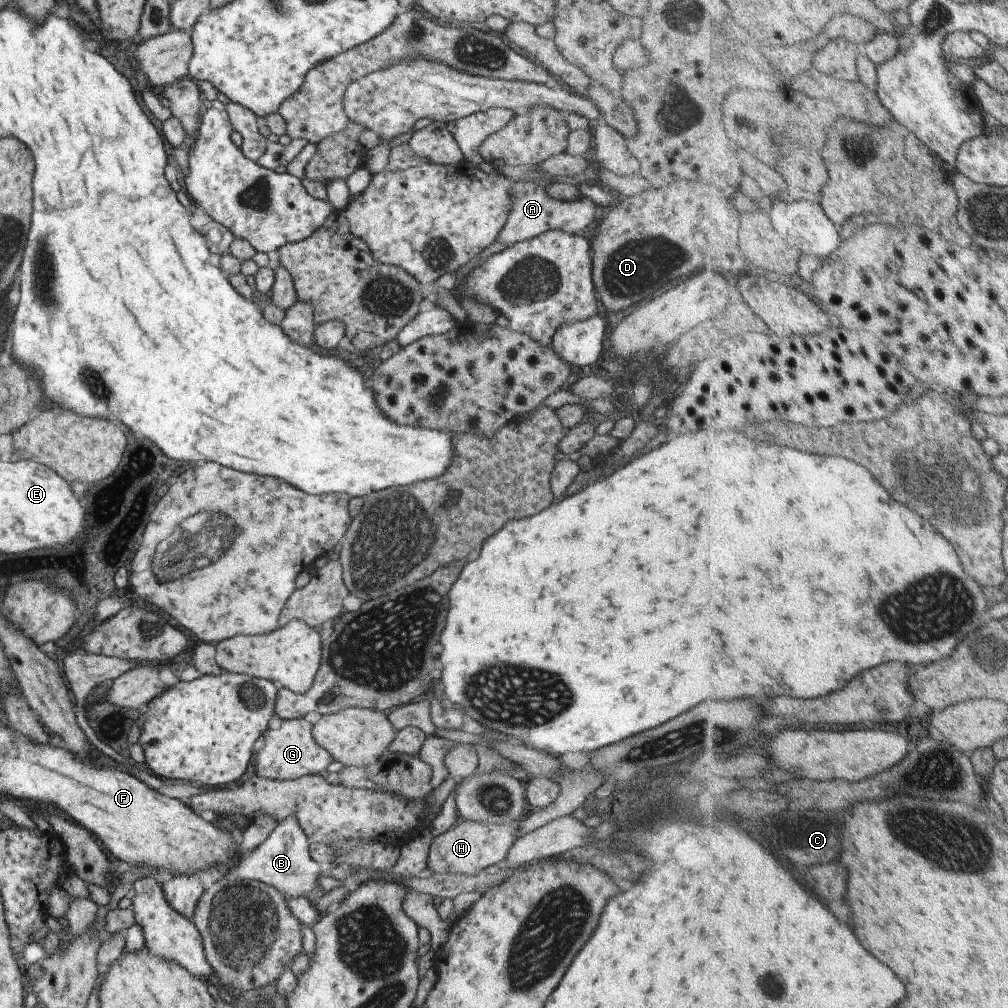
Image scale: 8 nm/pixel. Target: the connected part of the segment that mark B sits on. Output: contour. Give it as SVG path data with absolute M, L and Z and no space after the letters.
M287 817L272 829L265 840L233 864L225 875L262 882L282 892L287 899L307 897L320 890L317 880L327 873L326 868L313 861L307 854L308 843L294 817Z

